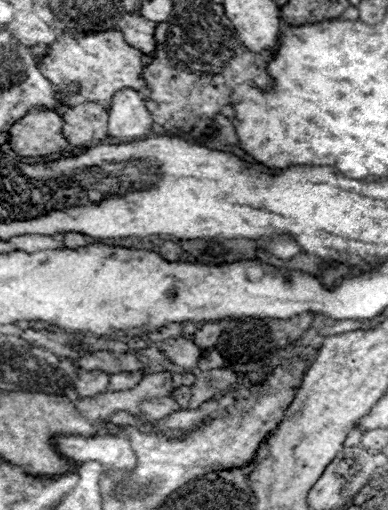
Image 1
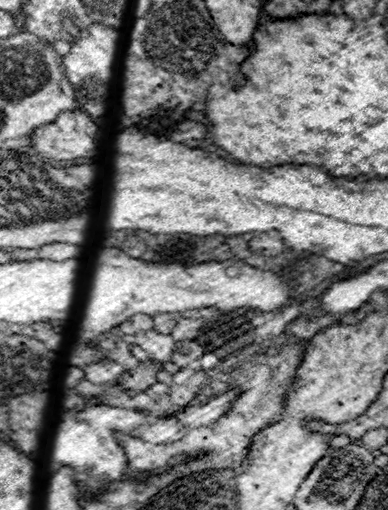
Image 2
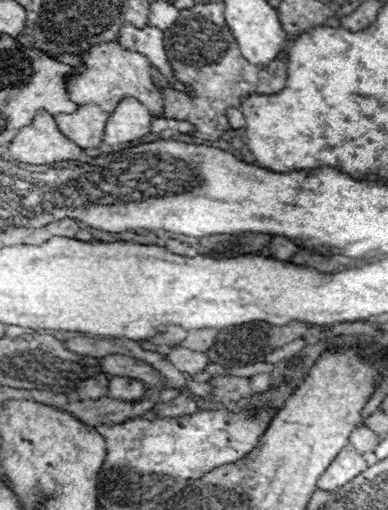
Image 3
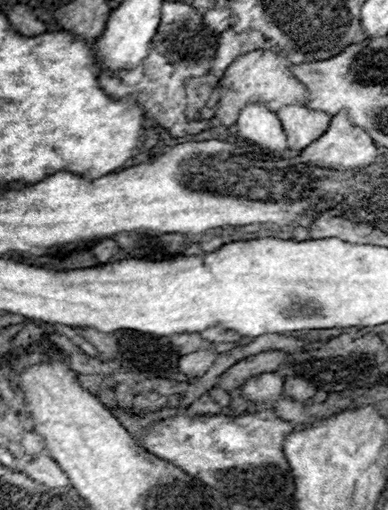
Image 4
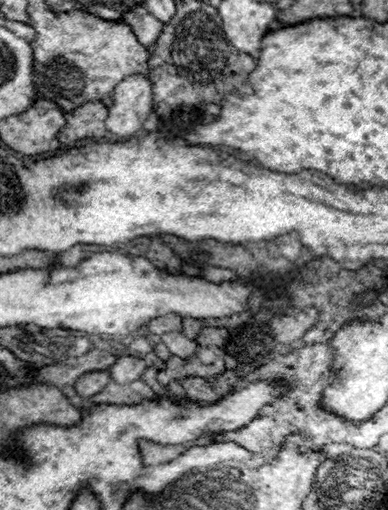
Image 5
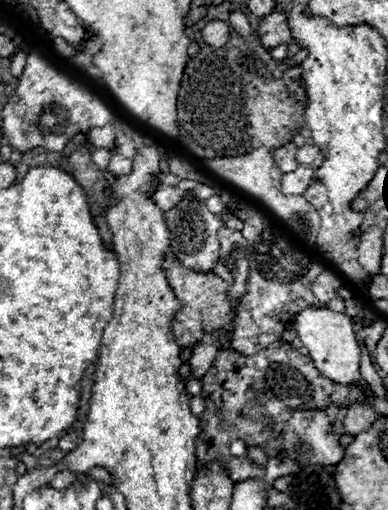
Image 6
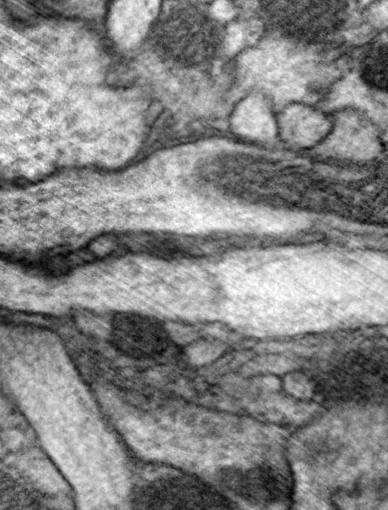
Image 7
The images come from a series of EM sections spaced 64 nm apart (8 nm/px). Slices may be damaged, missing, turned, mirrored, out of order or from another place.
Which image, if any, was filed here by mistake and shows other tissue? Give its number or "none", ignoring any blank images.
6

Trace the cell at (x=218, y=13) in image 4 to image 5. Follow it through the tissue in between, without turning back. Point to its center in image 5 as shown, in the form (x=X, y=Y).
(x=163, y=6)

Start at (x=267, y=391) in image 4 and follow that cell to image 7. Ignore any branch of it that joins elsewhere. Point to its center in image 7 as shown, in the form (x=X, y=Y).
(x=271, y=385)

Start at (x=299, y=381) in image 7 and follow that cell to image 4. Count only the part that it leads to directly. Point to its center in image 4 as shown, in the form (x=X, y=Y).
(x=294, y=389)

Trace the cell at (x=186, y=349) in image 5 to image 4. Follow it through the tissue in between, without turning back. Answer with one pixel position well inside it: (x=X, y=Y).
(x=194, y=364)

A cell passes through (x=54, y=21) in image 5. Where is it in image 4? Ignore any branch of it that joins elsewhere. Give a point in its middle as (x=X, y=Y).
(x=261, y=78)

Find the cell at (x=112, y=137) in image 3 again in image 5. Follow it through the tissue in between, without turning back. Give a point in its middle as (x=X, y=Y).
(x=133, y=98)

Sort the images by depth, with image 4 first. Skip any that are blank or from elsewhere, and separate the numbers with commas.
4, 3, 7, 1, 2, 5

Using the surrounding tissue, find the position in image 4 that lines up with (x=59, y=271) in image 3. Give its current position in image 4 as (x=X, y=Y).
(x=332, y=270)

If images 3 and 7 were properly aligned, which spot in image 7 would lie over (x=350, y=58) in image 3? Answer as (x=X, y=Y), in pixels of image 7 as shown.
(x=38, y=53)

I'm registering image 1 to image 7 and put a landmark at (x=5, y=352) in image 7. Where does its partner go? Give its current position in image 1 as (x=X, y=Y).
(x=377, y=358)

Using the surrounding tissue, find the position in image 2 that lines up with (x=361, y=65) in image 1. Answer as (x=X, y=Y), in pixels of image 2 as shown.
(x=345, y=62)

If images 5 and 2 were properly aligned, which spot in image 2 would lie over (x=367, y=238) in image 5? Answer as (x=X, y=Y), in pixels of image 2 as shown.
(x=358, y=232)

